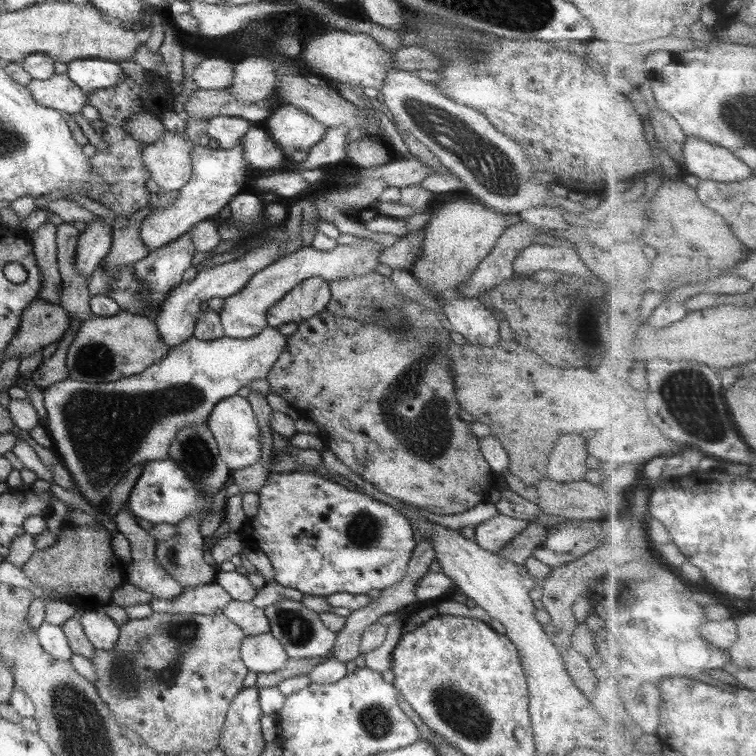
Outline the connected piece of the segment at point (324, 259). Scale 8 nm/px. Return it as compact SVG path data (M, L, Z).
M366 237L358 238L352 246L337 244L336 248L330 252L316 250L314 246L302 246L296 252L274 261L261 272L254 274L250 282L238 294L225 299L219 313L225 336L244 339L260 334L269 326L267 310L272 308L290 289L294 289L294 286L308 278L318 276L330 282L376 272L376 265L380 263L378 255L380 255L381 248L380 242Z

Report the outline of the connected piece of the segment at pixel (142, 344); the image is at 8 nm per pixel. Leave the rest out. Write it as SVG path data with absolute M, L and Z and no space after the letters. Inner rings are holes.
M121 310L116 316L94 316L81 323L76 337L67 350L66 366L72 380L80 382L115 381L144 372L148 366L156 364L166 357L168 350L170 348L160 340L160 332L158 332L155 322L152 322L146 315Z

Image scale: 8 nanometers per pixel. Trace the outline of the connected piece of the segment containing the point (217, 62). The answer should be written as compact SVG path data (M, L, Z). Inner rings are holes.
M204 57L192 71L192 80L199 89L222 90L232 83L236 62L224 57Z

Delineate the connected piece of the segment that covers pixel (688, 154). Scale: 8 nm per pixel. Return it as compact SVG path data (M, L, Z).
M687 138L682 165L704 180L742 182L753 176L752 168L734 151L702 138Z

